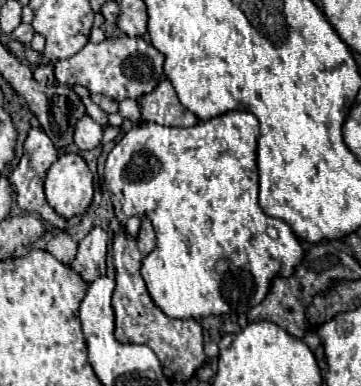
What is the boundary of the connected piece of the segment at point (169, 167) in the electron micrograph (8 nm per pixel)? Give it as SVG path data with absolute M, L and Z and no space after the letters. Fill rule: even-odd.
M228 111L220 117L214 117L210 121L198 121L194 127L164 127L158 123L146 123L146 125L138 125L134 129L130 129L116 145L114 149L108 153L106 159L106 169L104 169L104 179L110 187L112 193L112 205L114 205L114 215L120 221L120 225L126 229L128 235L136 237L138 229L140 229L140 221L142 217L148 217L154 225L156 231L156 249L144 259L142 263L142 277L146 281L146 287L150 291L152 301L168 315L174 319L200 319L200 317L208 317L208 315L226 315L226 313L246 313L248 309L256 307L260 301L264 301L264 297L270 291L272 279L276 277L290 277L296 269L296 265L302 261L304 257L304 249L300 245L300 241L296 239L296 235L292 233L292 229L282 221L282 219L274 219L268 217L260 205L258 205L258 167L256 167L256 133L258 133L258 119L252 113L246 111ZM226 263L224 273L218 271L218 265Z

